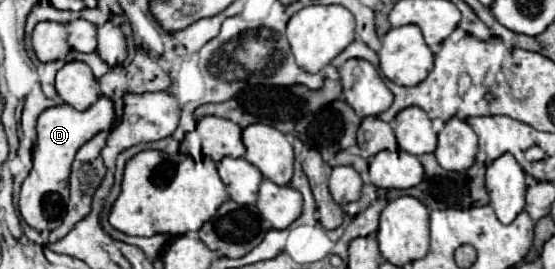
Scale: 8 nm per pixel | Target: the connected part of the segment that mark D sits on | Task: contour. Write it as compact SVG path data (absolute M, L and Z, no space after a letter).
M100 96L88 110L78 112L70 104L60 104L44 110L38 118L38 140L32 150L34 168L22 184L20 192L20 214L22 218L36 228L38 232L50 232L62 224L68 206L68 174L72 160L80 146L84 146L92 136L102 130L110 130L114 122L114 102L106 96Z

